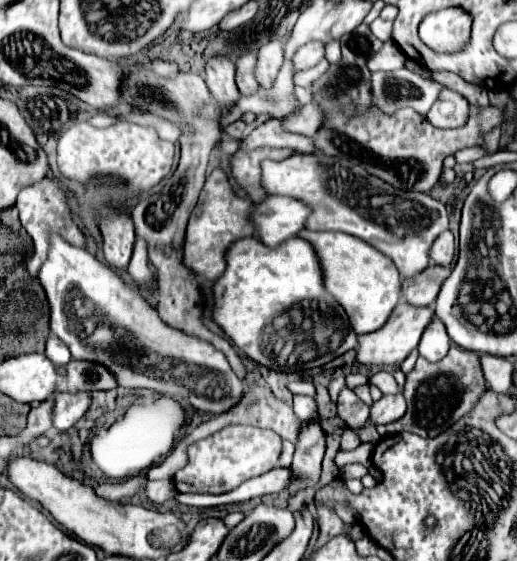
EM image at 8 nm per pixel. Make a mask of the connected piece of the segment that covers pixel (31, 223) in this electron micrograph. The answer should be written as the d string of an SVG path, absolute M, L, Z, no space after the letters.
M44 178L42 182L38 184L32 184L28 188L24 188L20 194L18 194L18 200L16 200L16 208L20 210L20 222L22 226L26 228L26 232L30 234L30 238L34 240L34 256L30 258L28 262L28 272L32 276L38 274L38 268L40 264L46 260L46 254L48 254L48 234L50 232L58 232L64 240L68 240L70 244L74 246L84 246L84 238L82 238L82 232L76 228L74 220L72 220L72 214L66 206L66 196L64 192L58 190L56 186L56 180L50 180L50 178Z

